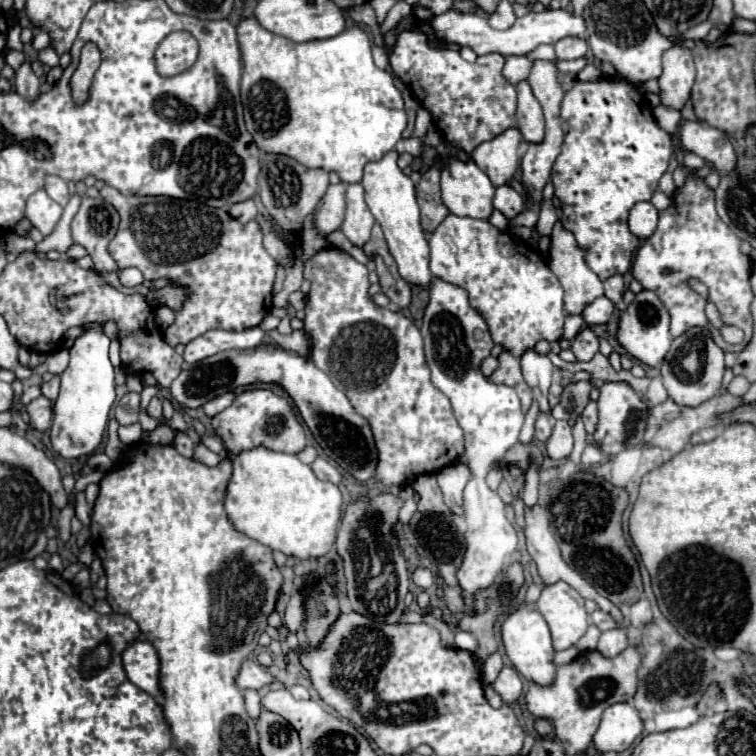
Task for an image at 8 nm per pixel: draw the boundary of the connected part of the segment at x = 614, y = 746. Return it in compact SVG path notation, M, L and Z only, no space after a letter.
M621 702L603 712L601 724L593 736L593 744L599 752L623 752L641 736L641 732L643 722L639 712L629 702Z

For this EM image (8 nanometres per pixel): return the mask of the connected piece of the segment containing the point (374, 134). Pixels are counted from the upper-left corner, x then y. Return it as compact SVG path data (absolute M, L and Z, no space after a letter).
M249 18L237 26L237 40L245 60L241 76L245 124L259 150L287 154L307 168L337 172L337 176L349 184L361 182L365 164L377 162L401 140L407 128L403 96L393 84L393 76L375 66L369 36L359 26L347 28L327 40L297 44L261 28L255 18Z

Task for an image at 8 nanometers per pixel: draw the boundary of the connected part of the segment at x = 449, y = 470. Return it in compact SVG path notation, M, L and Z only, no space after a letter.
M451 464L445 466L443 470L439 470L435 474L443 498L451 510L451 514L455 516L463 516L463 490L467 486L467 482L471 480L471 470L467 470L465 464Z

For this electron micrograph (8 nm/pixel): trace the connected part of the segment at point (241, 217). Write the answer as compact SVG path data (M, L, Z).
M247 200L247 202L237 202L229 208L229 214L239 220L239 222L251 222L255 220L257 216L257 208L255 208L255 202L253 200Z

